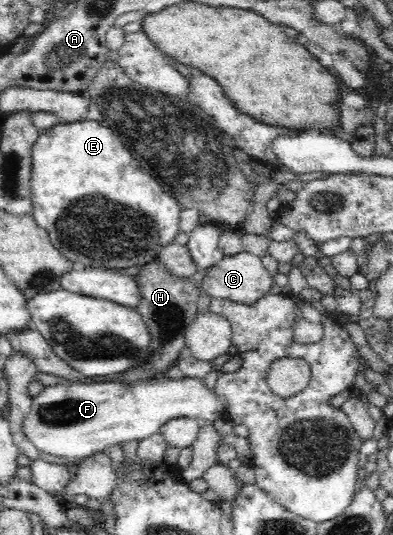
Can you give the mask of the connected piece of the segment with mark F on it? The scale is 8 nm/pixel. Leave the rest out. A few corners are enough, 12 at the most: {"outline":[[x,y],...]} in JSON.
{"outline":[[212,379],[46,386],[23,433],[80,460],[226,418]]}

